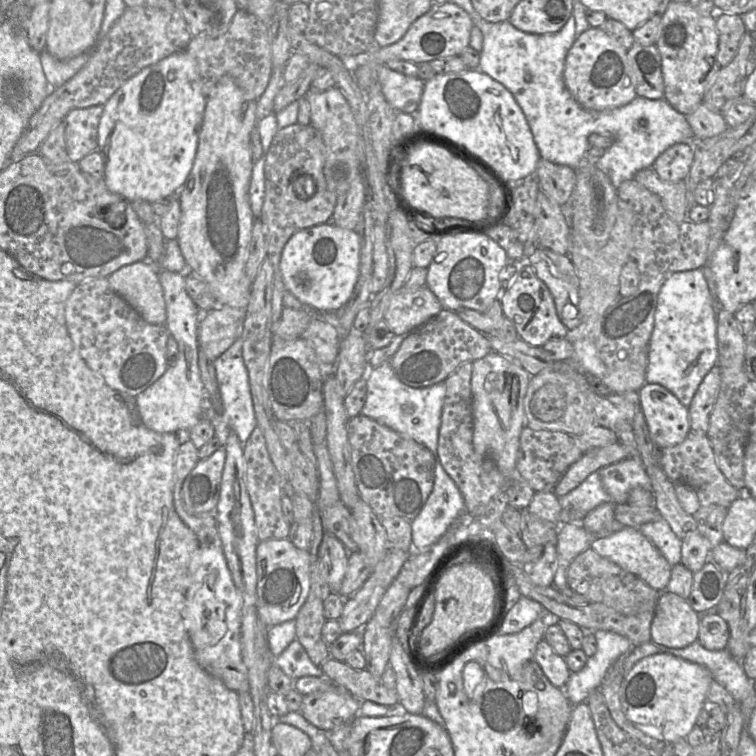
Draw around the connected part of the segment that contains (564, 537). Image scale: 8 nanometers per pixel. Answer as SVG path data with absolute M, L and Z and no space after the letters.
M563 522L558 527L556 549L557 568L554 575L553 586L558 590L568 587L567 570L569 565L581 552L590 547L595 538L587 532L581 522Z

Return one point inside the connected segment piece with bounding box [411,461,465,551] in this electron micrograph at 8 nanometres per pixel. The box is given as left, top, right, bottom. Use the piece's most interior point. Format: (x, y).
(445, 505)

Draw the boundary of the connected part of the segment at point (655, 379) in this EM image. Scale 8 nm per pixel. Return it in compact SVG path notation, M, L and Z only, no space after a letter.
M703 269L673 273L658 294L646 382L662 385L688 408L703 378L718 365L716 319L716 305Z

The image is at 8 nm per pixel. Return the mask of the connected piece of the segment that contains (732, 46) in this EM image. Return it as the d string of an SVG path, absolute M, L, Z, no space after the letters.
M730 13L717 15L716 28L719 35L717 62L725 67L735 58L747 30L741 16Z

